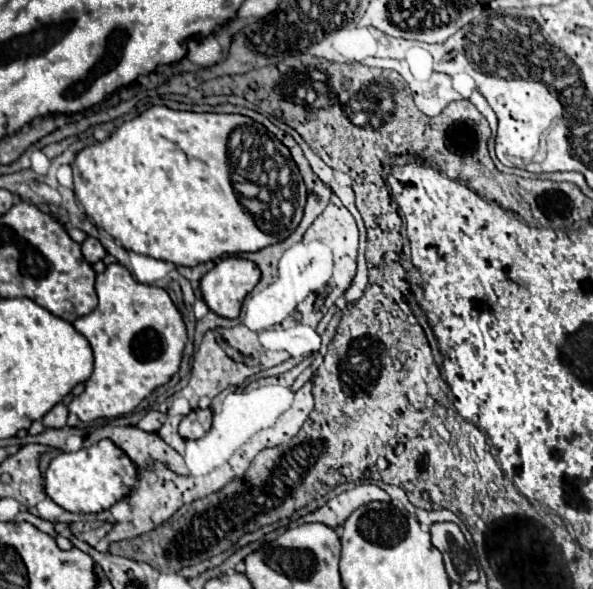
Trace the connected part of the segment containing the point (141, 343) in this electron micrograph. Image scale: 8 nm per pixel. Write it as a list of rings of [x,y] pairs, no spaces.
[[[116,262],[96,276],[96,292],[98,308],[74,322],[74,328],[86,336],[94,350],[94,372],[86,382],[86,390],[68,406],[84,422],[132,412],[152,390],[178,372],[186,344],[184,320],[164,288],[136,282]]]

